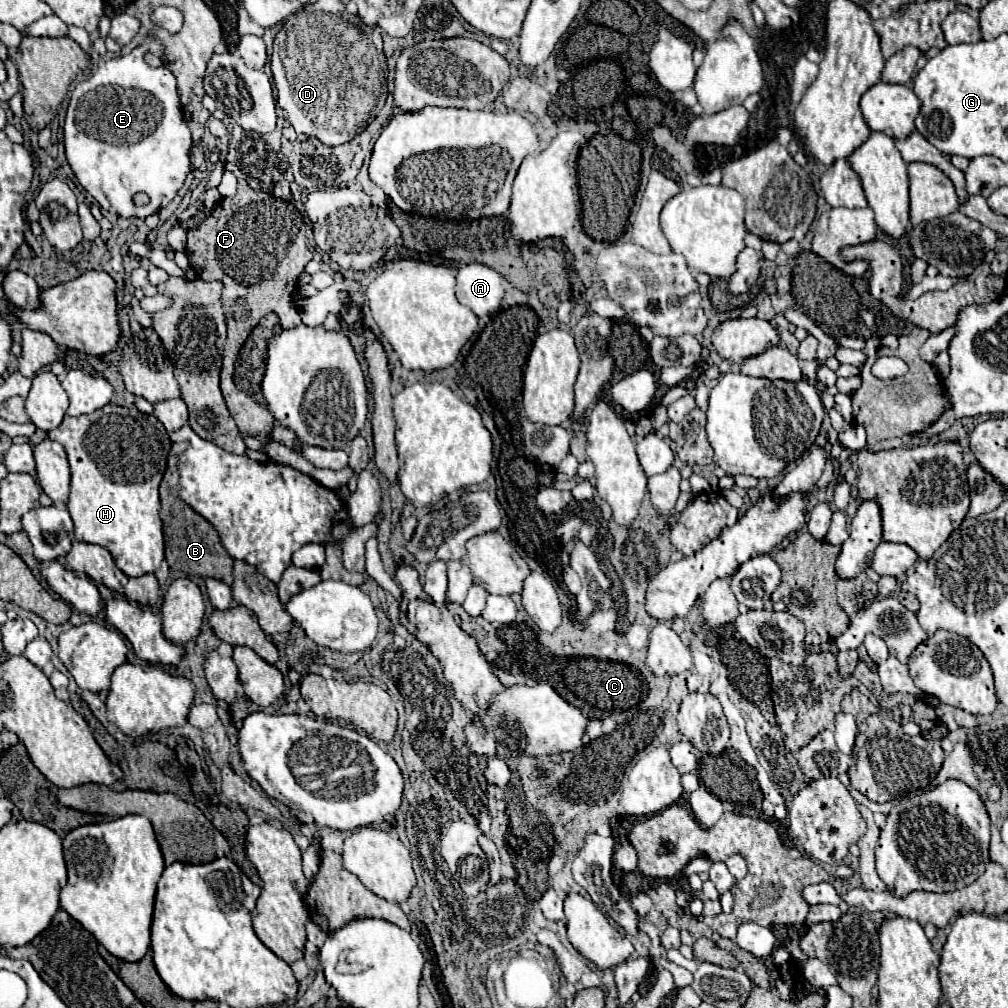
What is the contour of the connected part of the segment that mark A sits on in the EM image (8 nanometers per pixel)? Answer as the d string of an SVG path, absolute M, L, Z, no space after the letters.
M478 262L462 264L456 274L456 298L476 316L486 316L500 308L504 298L504 278Z

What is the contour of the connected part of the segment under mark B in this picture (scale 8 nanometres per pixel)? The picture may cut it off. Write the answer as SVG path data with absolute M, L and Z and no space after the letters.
M188 442L172 443L168 454L168 468L164 472L160 482L160 518L163 523L164 542L166 542L166 562L170 568L176 568L180 572L186 572L188 576L202 576L202 578L216 578L224 584L232 584L232 558L220 544L220 538L216 530L200 516L196 514L188 504L184 504L178 494L178 454L182 454L188 448Z

